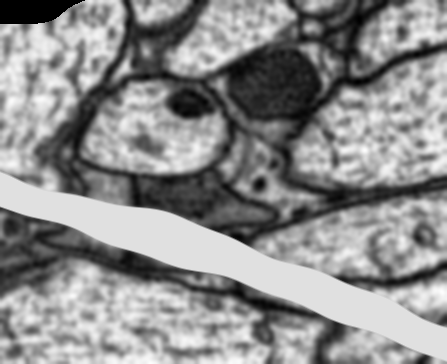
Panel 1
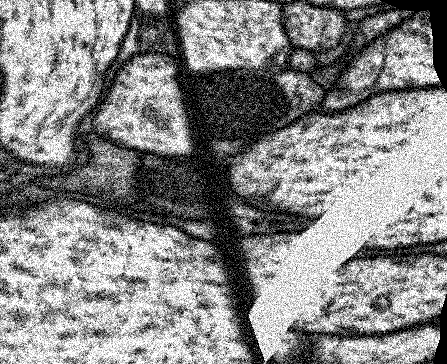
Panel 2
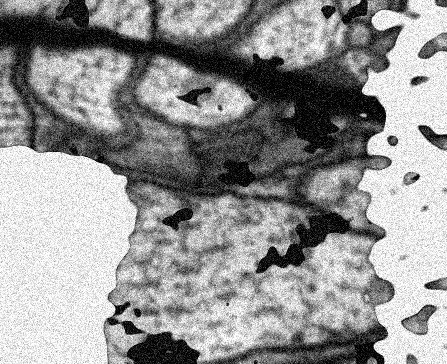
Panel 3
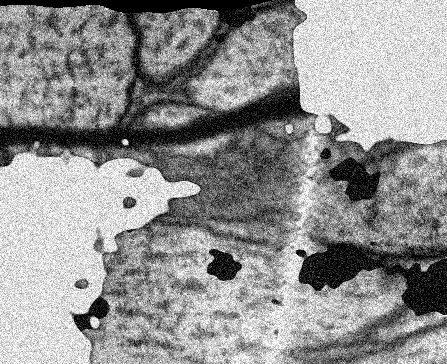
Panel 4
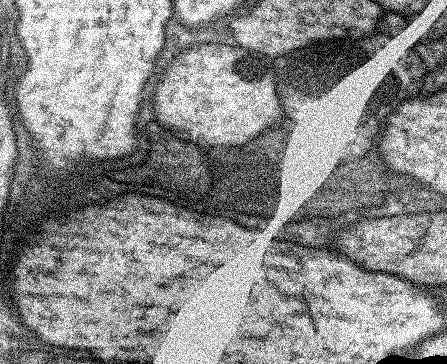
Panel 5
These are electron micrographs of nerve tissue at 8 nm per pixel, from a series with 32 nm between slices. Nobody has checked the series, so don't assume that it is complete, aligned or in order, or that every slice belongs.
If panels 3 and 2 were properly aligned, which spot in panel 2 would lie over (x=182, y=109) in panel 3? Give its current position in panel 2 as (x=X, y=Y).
(x=143, y=135)

